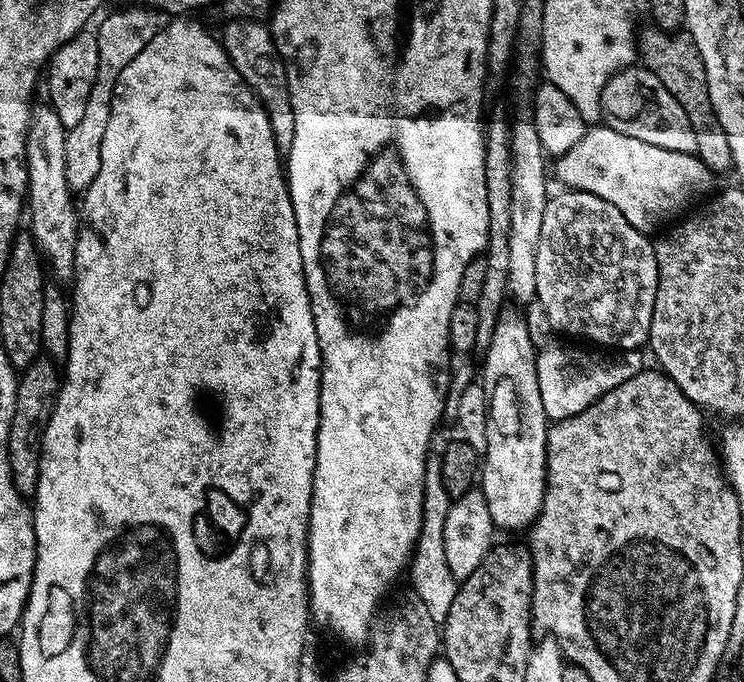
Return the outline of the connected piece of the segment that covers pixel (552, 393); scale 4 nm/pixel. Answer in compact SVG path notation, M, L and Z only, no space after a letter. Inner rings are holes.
M548 344L545 348L541 347L536 354L538 385L541 391L542 404L545 406L545 414L549 421L565 420L590 406L602 394L614 390L614 386L622 386L622 382L634 378L634 374L645 371L644 352L640 350L628 350L623 354L605 354L600 350L587 352L584 348L567 348L564 344Z

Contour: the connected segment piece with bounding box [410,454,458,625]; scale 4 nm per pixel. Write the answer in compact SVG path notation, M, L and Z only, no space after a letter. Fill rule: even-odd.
M429 455L428 465L426 466L426 478L424 479L424 501L422 502L422 530L418 534L418 542L416 548L412 552L410 561L410 576L412 572L412 588L415 599L422 602L422 606L426 606L426 611L430 614L430 618L434 618L434 622L443 625L444 619L450 614L450 606L454 603L458 581L454 578L454 574L450 574L450 566L446 566L446 542L442 542L442 530L446 530L446 514L450 510L453 497L446 494L446 486L442 486L442 462L439 455Z

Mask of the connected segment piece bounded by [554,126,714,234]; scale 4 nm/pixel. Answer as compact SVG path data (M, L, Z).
M607 126L589 127L581 140L574 142L574 146L570 146L570 150L566 150L555 161L554 176L564 183L561 185L565 189L589 192L598 194L598 198L606 198L606 202L622 210L622 218L626 218L630 226L645 234L652 234L655 228L663 229L671 225L693 206L699 205L713 191L714 180L714 173L701 162L699 156L691 152L662 150L662 146L650 146L650 142L630 138L630 134L618 134L618 130Z

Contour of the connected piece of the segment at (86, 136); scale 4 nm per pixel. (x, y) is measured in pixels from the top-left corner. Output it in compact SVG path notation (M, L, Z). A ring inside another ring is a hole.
M151 6L145 8L124 8L121 12L112 12L100 24L100 29L95 29L94 35L98 42L98 74L96 75L96 85L94 90L90 90L90 98L86 102L86 110L82 113L82 118L78 126L67 129L66 131L66 182L73 194L83 194L98 178L98 166L102 166L102 137L106 135L106 125L110 123L110 110L112 109L112 99L114 98L114 86L134 58L142 54L146 42L154 38L154 34L159 32L162 27L161 13Z

